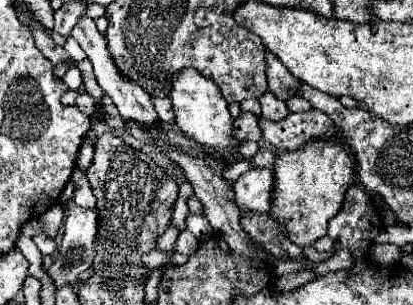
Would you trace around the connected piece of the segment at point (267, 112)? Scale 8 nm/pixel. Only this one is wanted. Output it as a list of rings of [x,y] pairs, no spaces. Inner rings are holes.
[[[266,92],[260,98],[260,106],[262,106],[262,118],[266,120],[282,120],[288,116],[288,108],[282,100],[278,100],[272,92]]]

